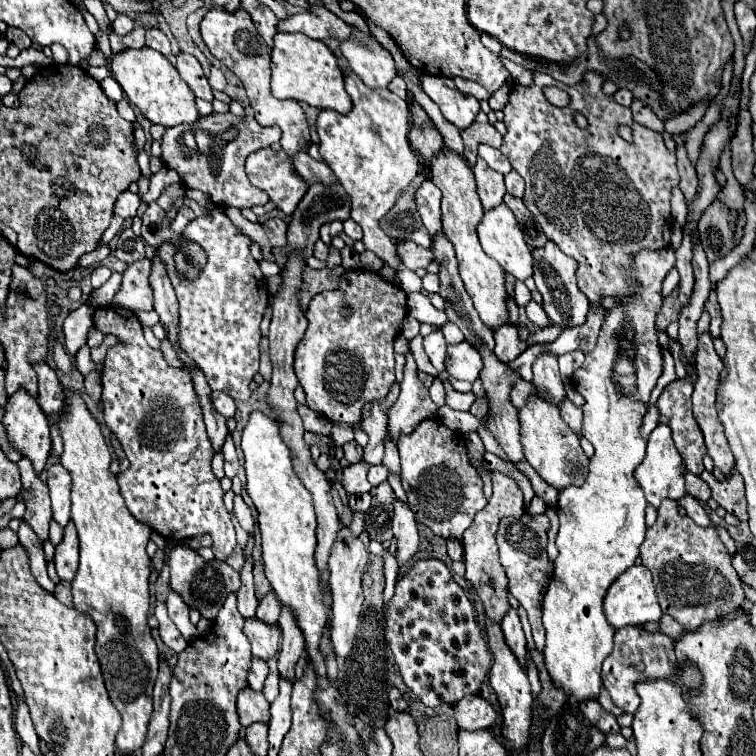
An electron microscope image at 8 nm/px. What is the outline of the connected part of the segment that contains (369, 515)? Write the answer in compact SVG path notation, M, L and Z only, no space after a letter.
M382 482L380 486L370 490L372 494L372 506L364 516L364 528L370 534L370 538L376 538L378 542L392 540L392 500L394 492L388 482Z

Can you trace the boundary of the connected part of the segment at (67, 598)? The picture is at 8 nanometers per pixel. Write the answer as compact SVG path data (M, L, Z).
M60 582L60 584L56 584L54 596L56 596L62 604L72 606L72 594L70 594L70 584L68 584L68 582Z

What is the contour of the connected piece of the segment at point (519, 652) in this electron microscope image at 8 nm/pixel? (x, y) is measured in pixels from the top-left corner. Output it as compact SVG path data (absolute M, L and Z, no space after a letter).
M510 608L510 612L504 616L504 620L500 622L500 628L504 632L504 640L510 646L510 650L514 652L514 656L520 660L520 666L526 670L528 668L528 660L526 660L526 638L522 632L522 624L518 614Z

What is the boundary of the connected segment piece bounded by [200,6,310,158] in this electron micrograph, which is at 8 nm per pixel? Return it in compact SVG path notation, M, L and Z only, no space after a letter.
M242 6L236 12L212 8L202 18L200 32L202 32L202 38L204 38L206 46L210 48L210 52L242 80L258 124L280 126L280 130L282 130L280 144L282 144L282 150L288 152L290 158L294 158L294 154L298 150L308 150L310 132L308 132L308 122L306 122L304 110L300 108L300 104L296 100L278 100L270 92L270 50L264 48L264 40L256 32L256 26L254 26L250 14Z

